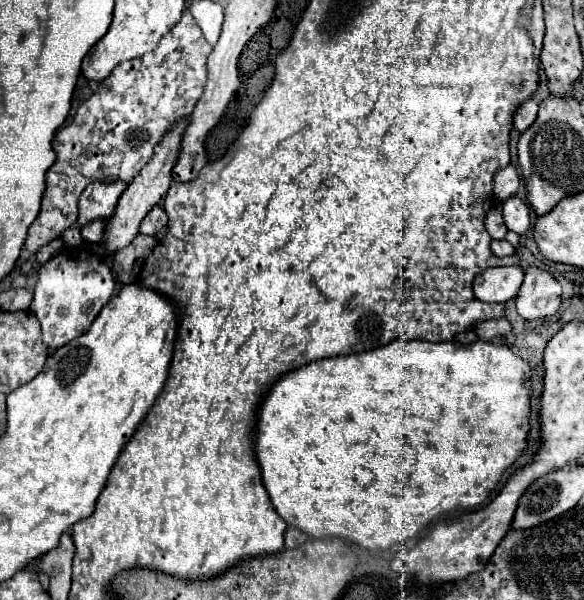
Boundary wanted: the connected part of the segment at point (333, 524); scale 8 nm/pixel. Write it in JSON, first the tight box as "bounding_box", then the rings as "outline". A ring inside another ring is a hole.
{"bounding_box":[254,340,530,550],"outline":[[[392,340],[382,348],[370,352],[332,356],[326,360],[314,360],[302,368],[284,372],[274,380],[270,390],[262,396],[260,412],[256,408],[254,422],[254,456],[260,464],[260,474],[264,488],[276,508],[276,512],[294,528],[306,532],[312,538],[330,538],[338,536],[348,542],[354,542],[366,550],[386,550],[404,540],[410,540],[420,534],[434,518],[456,508],[470,510],[486,502],[486,496],[500,482],[502,472],[516,460],[524,448],[526,434],[530,430],[528,412],[530,412],[530,366],[518,358],[506,344],[494,344],[476,340],[472,344],[462,344],[458,340],[432,344],[428,340]]]}

